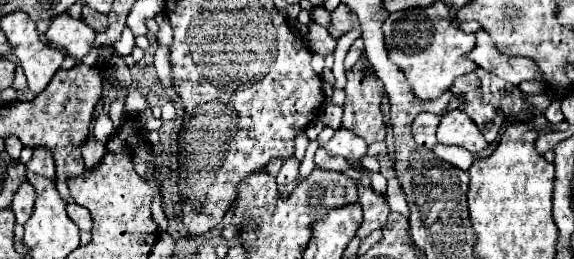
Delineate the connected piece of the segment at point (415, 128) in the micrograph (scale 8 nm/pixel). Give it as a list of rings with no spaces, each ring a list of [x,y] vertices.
[[[420,113],[414,123],[412,123],[412,135],[416,139],[418,145],[432,149],[438,141],[436,141],[436,127],[440,123],[440,115],[434,113]]]

